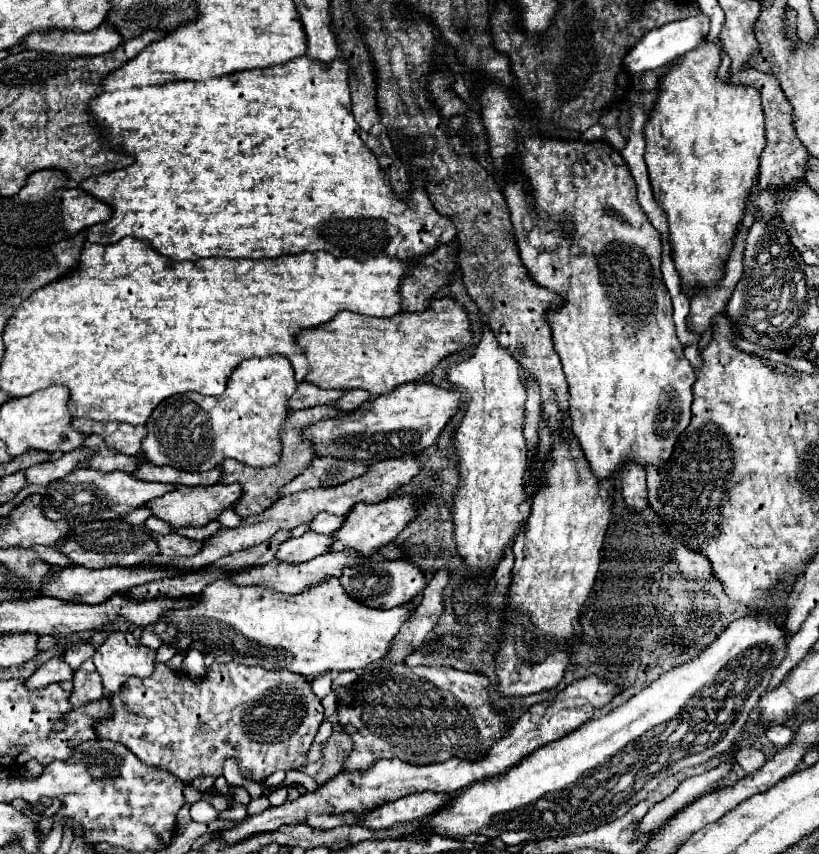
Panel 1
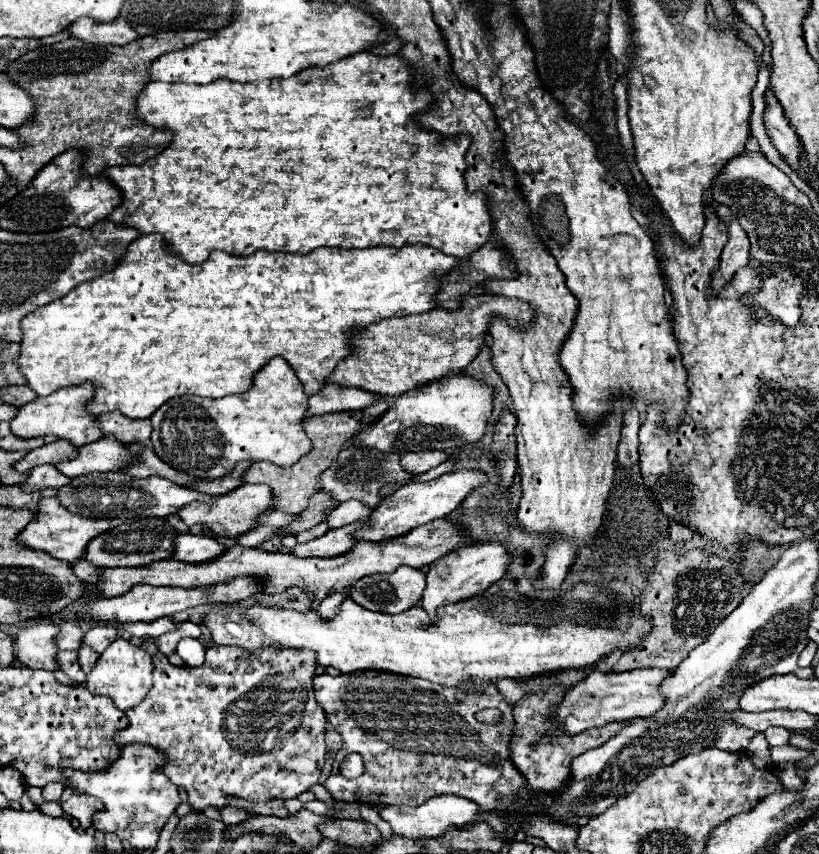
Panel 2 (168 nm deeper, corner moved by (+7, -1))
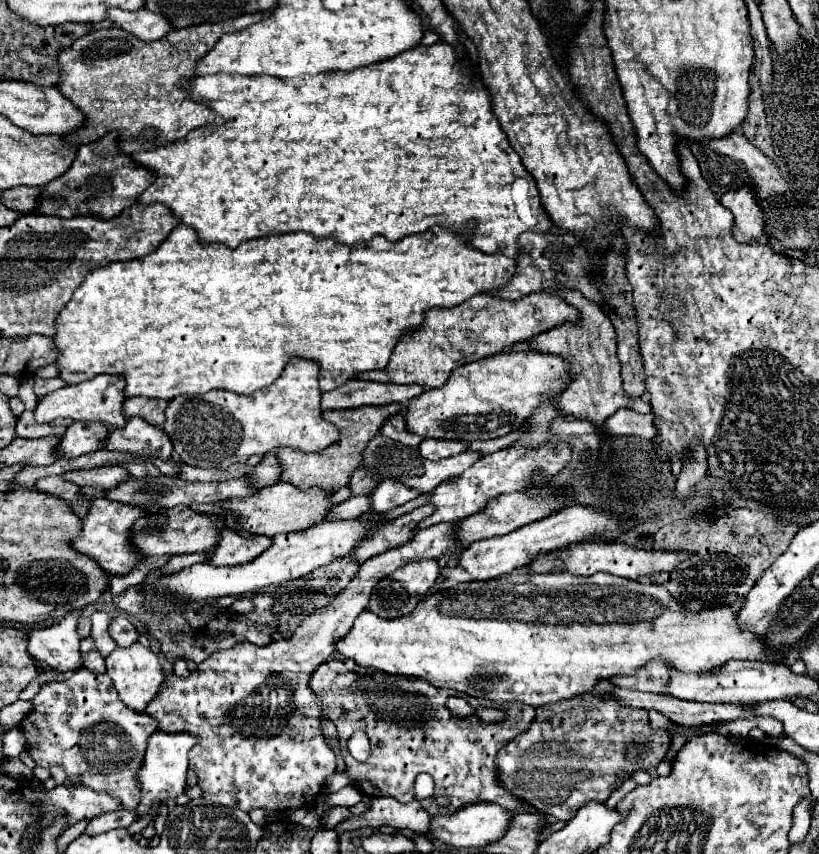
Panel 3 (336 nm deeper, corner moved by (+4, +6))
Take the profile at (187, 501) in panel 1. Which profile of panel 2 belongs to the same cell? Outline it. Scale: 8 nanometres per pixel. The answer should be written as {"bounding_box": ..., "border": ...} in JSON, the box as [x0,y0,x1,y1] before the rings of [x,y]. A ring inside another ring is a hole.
{"bounding_box":[179,484,271,538],"border":[[[241,484],[237,490],[231,490],[229,494],[213,496],[213,502],[201,504],[201,502],[191,502],[189,506],[183,506],[179,512],[179,518],[187,526],[203,526],[205,530],[211,530],[213,536],[227,536],[235,538],[251,528],[255,528],[255,520],[261,512],[267,512],[271,506],[271,488],[267,484]]]}

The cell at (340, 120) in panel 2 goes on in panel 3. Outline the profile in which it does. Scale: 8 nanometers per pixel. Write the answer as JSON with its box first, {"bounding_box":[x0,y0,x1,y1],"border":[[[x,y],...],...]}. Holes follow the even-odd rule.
{"bounding_box":[132,41,559,259],"border":[[[438,41],[434,45],[420,45],[412,51],[406,51],[398,55],[396,59],[388,59],[384,63],[374,63],[360,67],[352,73],[320,73],[320,75],[300,75],[294,79],[276,79],[270,75],[202,75],[194,77],[190,81],[184,79],[184,89],[192,91],[192,99],[216,109],[222,117],[232,117],[222,125],[216,125],[216,129],[198,129],[190,137],[180,139],[176,143],[158,147],[154,151],[138,151],[132,155],[136,163],[156,173],[156,181],[138,197],[138,203],[152,205],[152,203],[164,203],[174,211],[174,215],[194,227],[198,231],[198,237],[202,243],[220,241],[228,245],[230,249],[236,249],[246,239],[266,237],[266,235],[284,235],[292,231],[304,231],[312,233],[314,237],[326,237],[332,235],[336,239],[342,239],[342,243],[358,243],[358,241],[370,241],[374,235],[382,235],[388,241],[400,241],[414,233],[424,233],[432,225],[446,225],[462,231],[470,219],[478,223],[474,231],[474,247],[484,253],[504,253],[510,259],[520,257],[520,245],[518,235],[524,231],[559,231],[559,228],[548,219],[548,213],[542,209],[539,192],[534,177],[524,169],[522,161],[518,159],[516,151],[510,147],[504,131],[498,125],[496,115],[492,113],[492,103],[488,89],[478,79],[478,75],[472,71],[472,67],[462,65],[462,55],[456,53],[456,47]]]}

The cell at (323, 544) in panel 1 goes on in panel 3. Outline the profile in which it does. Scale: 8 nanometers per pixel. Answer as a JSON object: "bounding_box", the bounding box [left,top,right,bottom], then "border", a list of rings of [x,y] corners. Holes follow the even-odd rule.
{"bounding_box":[354,505,432,563],"border":[[[424,505],[424,507],[414,509],[412,513],[406,513],[398,519],[388,521],[384,527],[378,527],[372,533],[372,539],[368,537],[360,543],[360,547],[356,547],[354,559],[364,563],[364,559],[368,559],[372,555],[380,555],[392,547],[400,547],[400,545],[412,541],[412,537],[414,537],[412,527],[416,527],[416,523],[420,523],[420,519],[426,519],[428,515],[432,515],[432,507]]]}

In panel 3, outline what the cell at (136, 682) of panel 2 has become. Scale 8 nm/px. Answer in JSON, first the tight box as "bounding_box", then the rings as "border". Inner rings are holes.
{"bounding_box":[106,643,164,711],"border":[[[134,643],[132,647],[118,647],[116,651],[112,651],[106,657],[106,673],[112,677],[114,687],[120,695],[120,699],[134,711],[144,711],[144,707],[148,707],[148,703],[160,693],[160,687],[164,683],[164,673],[160,667],[158,657],[144,645]]]}

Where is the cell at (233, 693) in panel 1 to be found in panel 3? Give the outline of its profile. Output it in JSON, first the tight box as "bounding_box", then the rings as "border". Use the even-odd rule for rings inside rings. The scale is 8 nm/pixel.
{"bounding_box":[146,523,464,811],"border":[[[440,523],[428,529],[420,529],[416,537],[404,547],[390,549],[380,553],[360,565],[360,573],[348,583],[348,587],[336,595],[336,599],[318,613],[308,615],[296,633],[290,639],[272,641],[270,645],[258,647],[252,643],[238,643],[232,649],[216,651],[211,657],[216,659],[216,669],[200,667],[192,671],[190,677],[168,677],[164,681],[158,697],[148,705],[146,713],[154,717],[162,731],[168,733],[190,733],[198,737],[198,745],[190,751],[190,767],[198,775],[198,785],[204,791],[204,799],[210,803],[252,811],[256,807],[268,811],[288,811],[300,807],[314,807],[316,797],[322,791],[322,785],[328,775],[336,771],[336,755],[326,745],[320,729],[320,699],[310,691],[308,679],[314,667],[328,661],[336,651],[336,639],[342,639],[354,619],[368,609],[368,599],[372,595],[372,587],[384,579],[384,575],[392,575],[402,563],[420,561],[420,559],[440,559],[444,555],[458,555],[464,551],[456,541],[456,525],[458,523]]]}

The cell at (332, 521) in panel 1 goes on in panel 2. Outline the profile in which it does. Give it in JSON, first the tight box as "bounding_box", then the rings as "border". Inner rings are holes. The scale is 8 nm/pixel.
{"bounding_box":[327,500,371,528],"border":[[[349,500],[349,502],[343,502],[335,510],[329,512],[327,526],[329,528],[339,528],[339,526],[345,526],[345,524],[351,524],[351,522],[357,522],[357,520],[363,520],[363,518],[369,518],[369,514],[371,514],[371,508],[369,506],[365,506],[359,500]]]}

